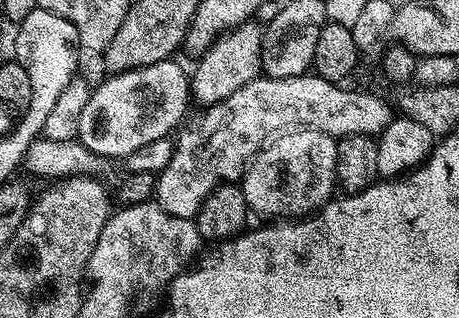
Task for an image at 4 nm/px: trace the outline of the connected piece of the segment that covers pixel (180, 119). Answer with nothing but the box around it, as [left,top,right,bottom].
[78,58,190,161]

